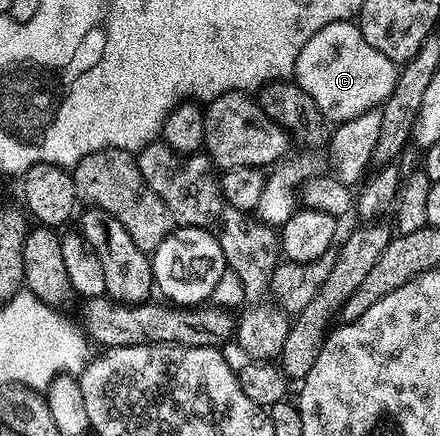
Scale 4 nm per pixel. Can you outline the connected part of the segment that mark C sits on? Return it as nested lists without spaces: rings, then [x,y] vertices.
[[[348,21],[320,28],[320,32],[300,48],[292,78],[316,100],[316,108],[320,108],[327,123],[337,124],[381,107],[396,84],[398,72],[396,63],[388,60],[384,52],[376,52],[376,48],[364,40],[359,26]]]

